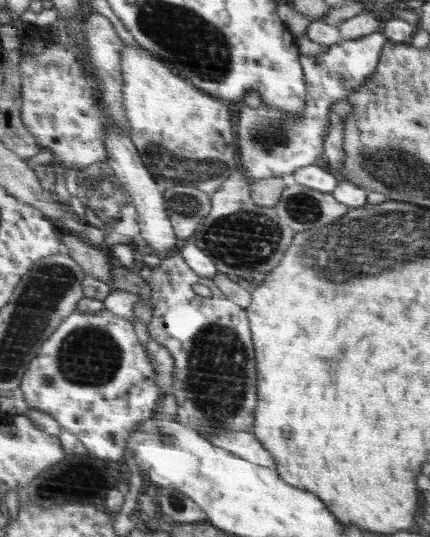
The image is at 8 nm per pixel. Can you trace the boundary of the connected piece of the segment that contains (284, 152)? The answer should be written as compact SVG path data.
M378 31L330 45L327 52L315 56L302 55L308 98L301 116L288 116L285 112L281 112L280 108L263 103L254 109L248 108L247 105L242 108L236 118L238 118L239 164L244 174L251 181L270 177L290 180L294 171L322 162L332 104L336 100L348 100L348 96L356 91L357 86L364 84L367 76L370 76L378 66L382 46L388 42L387 36Z

